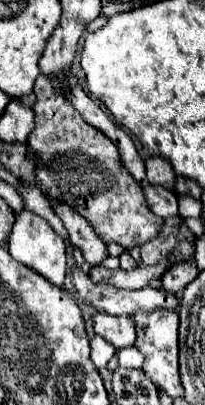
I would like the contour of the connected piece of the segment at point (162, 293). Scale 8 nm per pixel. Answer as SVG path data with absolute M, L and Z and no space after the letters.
M74 268L74 286L78 296L94 306L98 312L106 312L112 316L128 316L134 312L152 312L156 308L178 308L178 294L166 292L164 288L154 290L150 286L140 290L120 290L108 284L92 284L90 276L84 274L80 268Z

